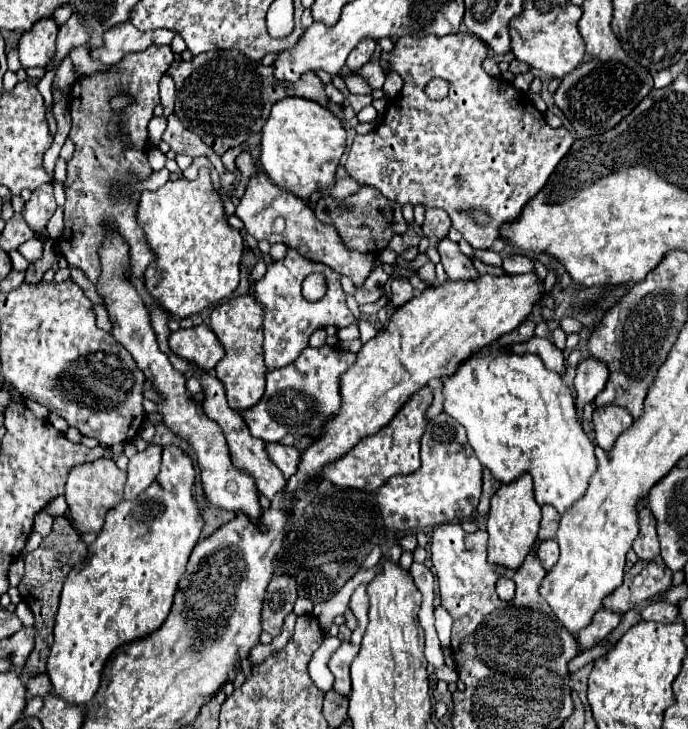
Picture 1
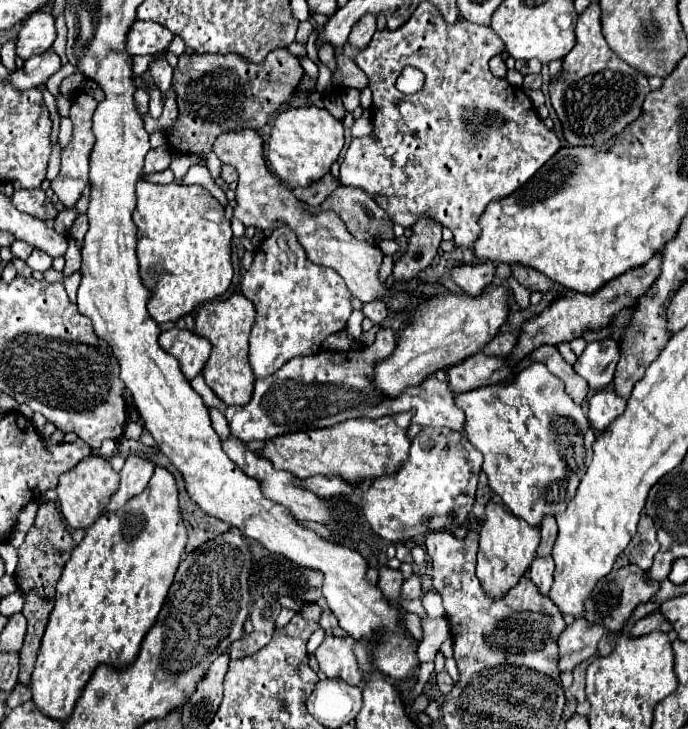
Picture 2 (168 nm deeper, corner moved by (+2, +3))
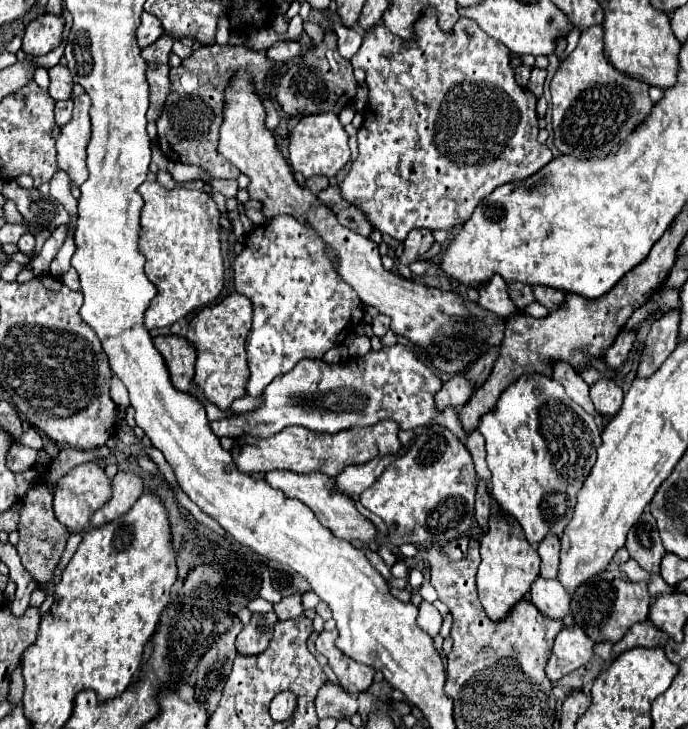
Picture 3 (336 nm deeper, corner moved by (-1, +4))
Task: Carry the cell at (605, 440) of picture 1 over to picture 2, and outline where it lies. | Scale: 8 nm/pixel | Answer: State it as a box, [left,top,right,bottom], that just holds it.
[588,388,626,430]

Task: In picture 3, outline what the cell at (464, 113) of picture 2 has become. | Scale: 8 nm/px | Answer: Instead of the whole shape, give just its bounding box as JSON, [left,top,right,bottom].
[339,7,553,241]

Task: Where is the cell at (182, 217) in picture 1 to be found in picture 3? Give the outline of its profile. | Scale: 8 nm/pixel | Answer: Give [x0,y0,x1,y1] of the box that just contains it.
[139,181,225,327]

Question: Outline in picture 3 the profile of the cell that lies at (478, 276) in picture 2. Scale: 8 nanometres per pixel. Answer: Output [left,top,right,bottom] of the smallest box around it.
[477,277,517,317]

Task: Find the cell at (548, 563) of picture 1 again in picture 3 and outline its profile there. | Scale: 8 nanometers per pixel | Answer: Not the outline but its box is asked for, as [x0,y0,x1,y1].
[531,577,569,619]

